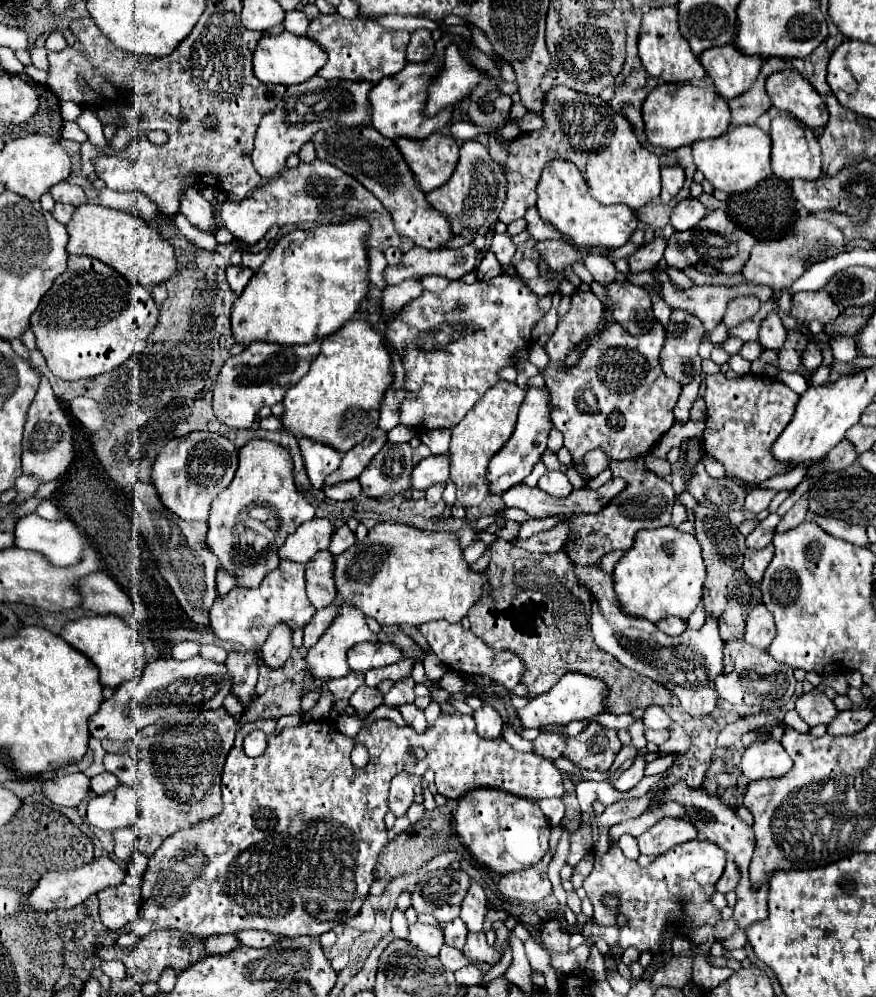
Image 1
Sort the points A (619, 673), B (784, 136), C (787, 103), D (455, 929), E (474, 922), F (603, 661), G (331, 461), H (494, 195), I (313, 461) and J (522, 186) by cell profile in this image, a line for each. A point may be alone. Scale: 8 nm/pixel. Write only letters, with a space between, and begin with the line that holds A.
A F
B
C
D
E
G I
H
J

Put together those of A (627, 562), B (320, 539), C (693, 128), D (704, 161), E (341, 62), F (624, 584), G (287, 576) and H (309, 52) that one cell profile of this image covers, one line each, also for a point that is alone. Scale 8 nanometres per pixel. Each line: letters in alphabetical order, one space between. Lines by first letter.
A F
B
C
D
E
G
H

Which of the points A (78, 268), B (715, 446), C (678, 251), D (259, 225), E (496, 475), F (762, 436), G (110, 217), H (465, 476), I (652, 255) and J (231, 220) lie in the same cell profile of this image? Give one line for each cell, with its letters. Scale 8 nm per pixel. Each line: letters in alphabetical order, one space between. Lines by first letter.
A
B F
C
D J
E
G
H
I

